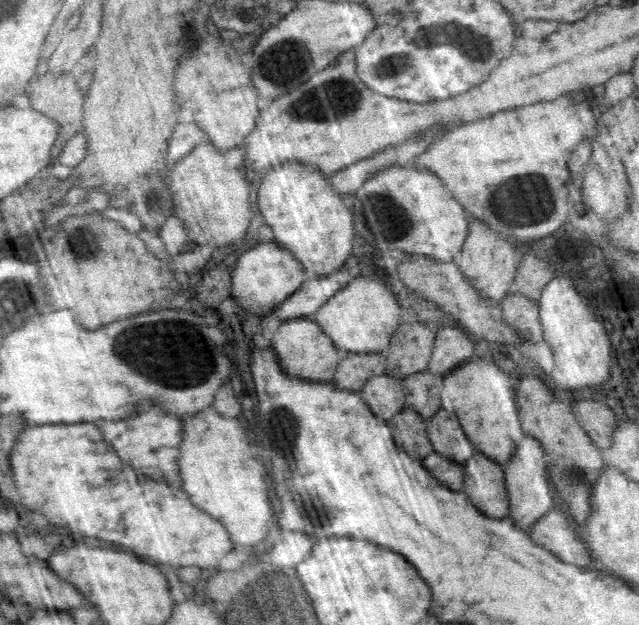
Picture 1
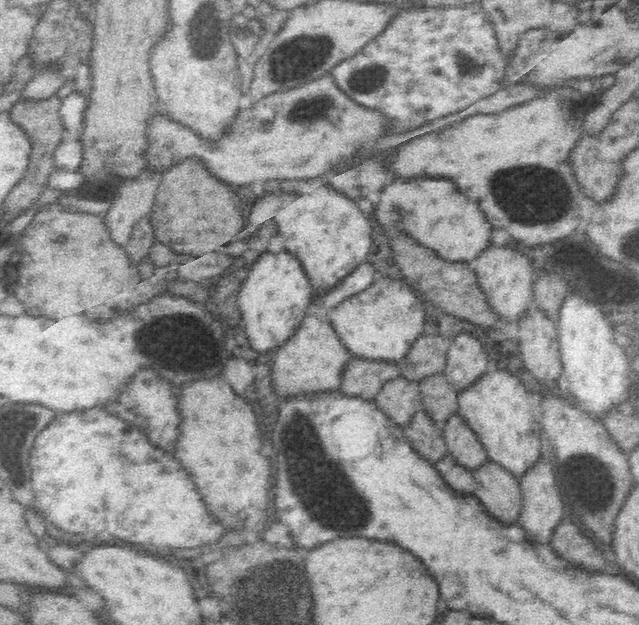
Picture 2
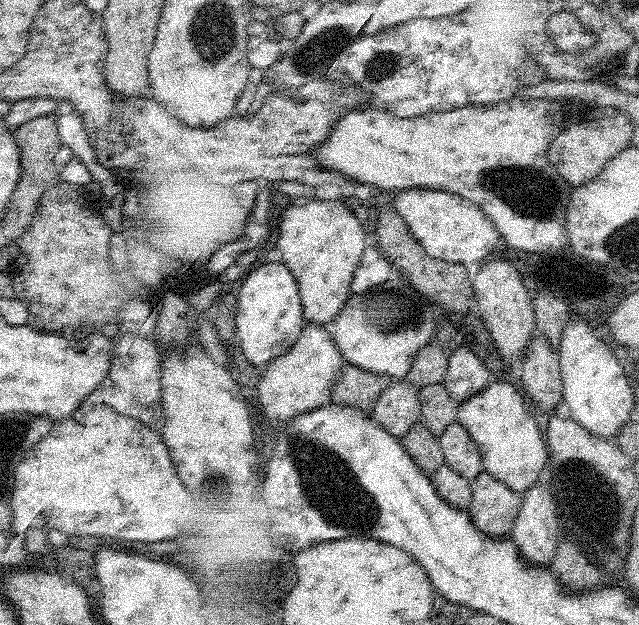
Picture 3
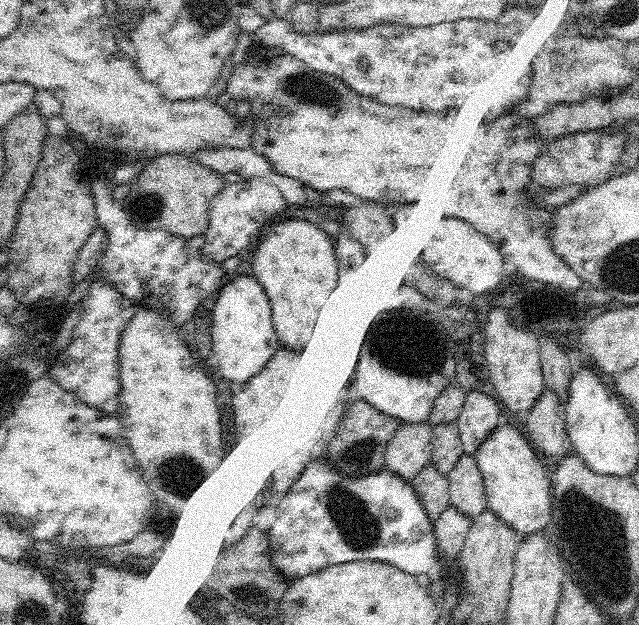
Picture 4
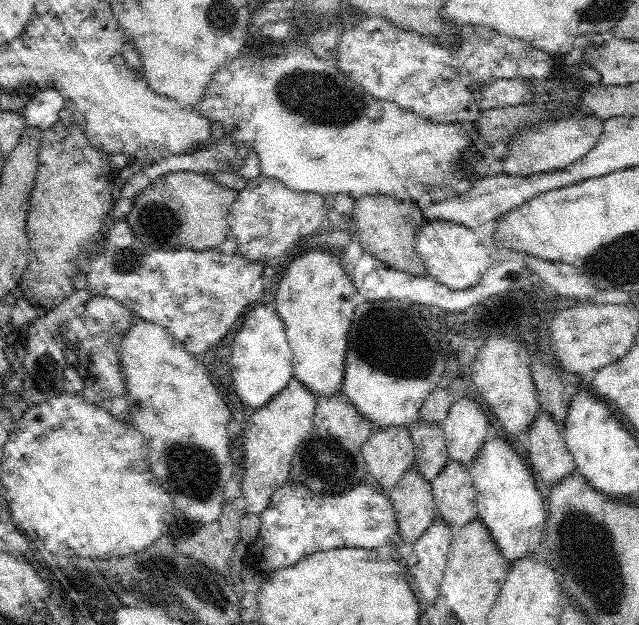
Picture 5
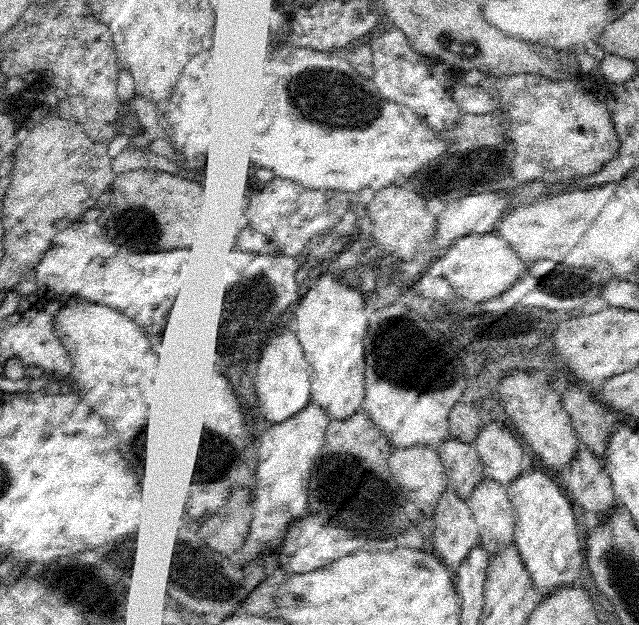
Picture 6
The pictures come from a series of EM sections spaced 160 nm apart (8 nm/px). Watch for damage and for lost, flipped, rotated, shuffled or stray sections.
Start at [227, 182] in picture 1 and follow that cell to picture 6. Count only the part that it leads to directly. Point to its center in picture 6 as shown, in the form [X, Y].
[149, 211]

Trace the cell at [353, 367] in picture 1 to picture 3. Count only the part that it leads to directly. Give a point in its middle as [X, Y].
[354, 388]

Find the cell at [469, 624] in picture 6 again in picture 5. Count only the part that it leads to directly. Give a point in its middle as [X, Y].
[427, 563]

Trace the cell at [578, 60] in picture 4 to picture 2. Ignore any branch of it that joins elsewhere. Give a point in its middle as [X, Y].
[513, 15]

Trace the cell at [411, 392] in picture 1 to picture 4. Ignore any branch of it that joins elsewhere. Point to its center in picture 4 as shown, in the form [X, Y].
[448, 450]

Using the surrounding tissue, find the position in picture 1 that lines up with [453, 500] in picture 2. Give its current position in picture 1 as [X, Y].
[441, 507]

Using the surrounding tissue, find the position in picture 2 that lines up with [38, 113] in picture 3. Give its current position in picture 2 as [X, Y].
[35, 108]

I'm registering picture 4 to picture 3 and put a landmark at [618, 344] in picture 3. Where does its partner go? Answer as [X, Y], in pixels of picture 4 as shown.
[617, 361]

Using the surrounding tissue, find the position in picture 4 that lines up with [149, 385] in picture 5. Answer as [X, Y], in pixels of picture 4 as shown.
[126, 369]

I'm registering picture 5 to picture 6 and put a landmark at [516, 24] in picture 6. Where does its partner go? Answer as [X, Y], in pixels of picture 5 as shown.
[508, 23]

